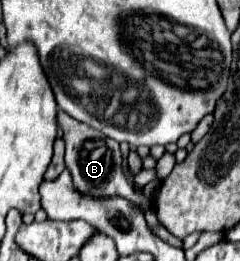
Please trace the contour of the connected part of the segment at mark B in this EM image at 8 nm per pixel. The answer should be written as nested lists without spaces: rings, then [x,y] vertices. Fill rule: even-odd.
[[[57,112],[57,124],[59,128],[63,130],[63,140],[65,140],[65,164],[67,168],[71,170],[71,176],[73,176],[73,184],[79,192],[83,194],[89,194],[89,196],[97,196],[97,198],[103,198],[103,196],[123,196],[131,202],[141,202],[141,208],[147,212],[149,210],[149,204],[145,200],[143,194],[137,194],[129,182],[125,180],[123,176],[123,170],[121,170],[121,152],[119,152],[119,142],[107,138],[103,132],[97,132],[89,126],[85,126],[83,122],[79,120],[73,120],[69,114],[65,112]]]

